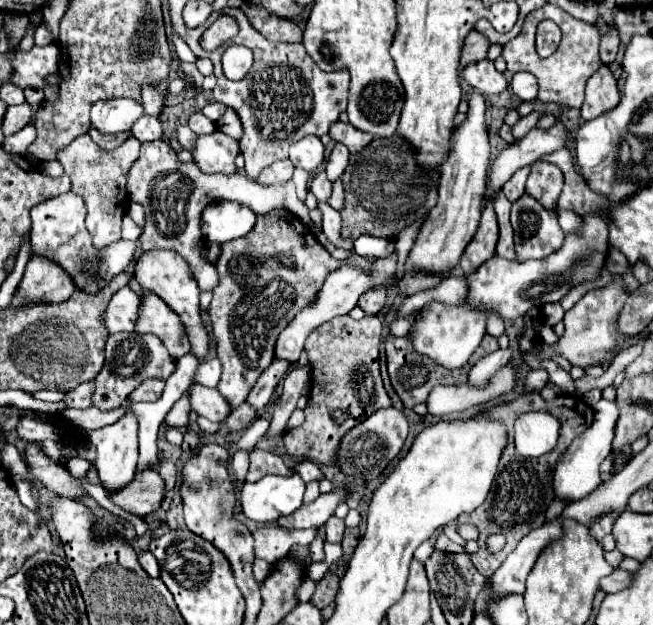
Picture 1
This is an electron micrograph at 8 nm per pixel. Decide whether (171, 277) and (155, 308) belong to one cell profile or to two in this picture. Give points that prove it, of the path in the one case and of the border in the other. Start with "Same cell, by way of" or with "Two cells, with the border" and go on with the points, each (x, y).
Two cells, with the border (145, 293), (159, 296), (167, 303), (168, 308), (177, 313), (187, 330), (190, 352)

